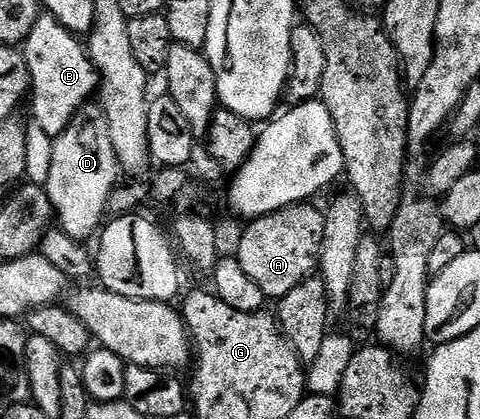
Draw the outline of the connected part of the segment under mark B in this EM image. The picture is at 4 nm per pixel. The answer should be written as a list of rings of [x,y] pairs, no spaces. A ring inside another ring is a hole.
[[[39,19],[37,26],[25,41],[25,49],[27,48],[27,58],[31,62],[29,70],[32,74],[29,104],[35,107],[36,122],[51,135],[51,138],[55,138],[72,123],[76,113],[86,105],[83,103],[90,96],[96,95],[101,76],[84,41],[64,28],[62,23],[55,21],[54,24],[47,19]]]

